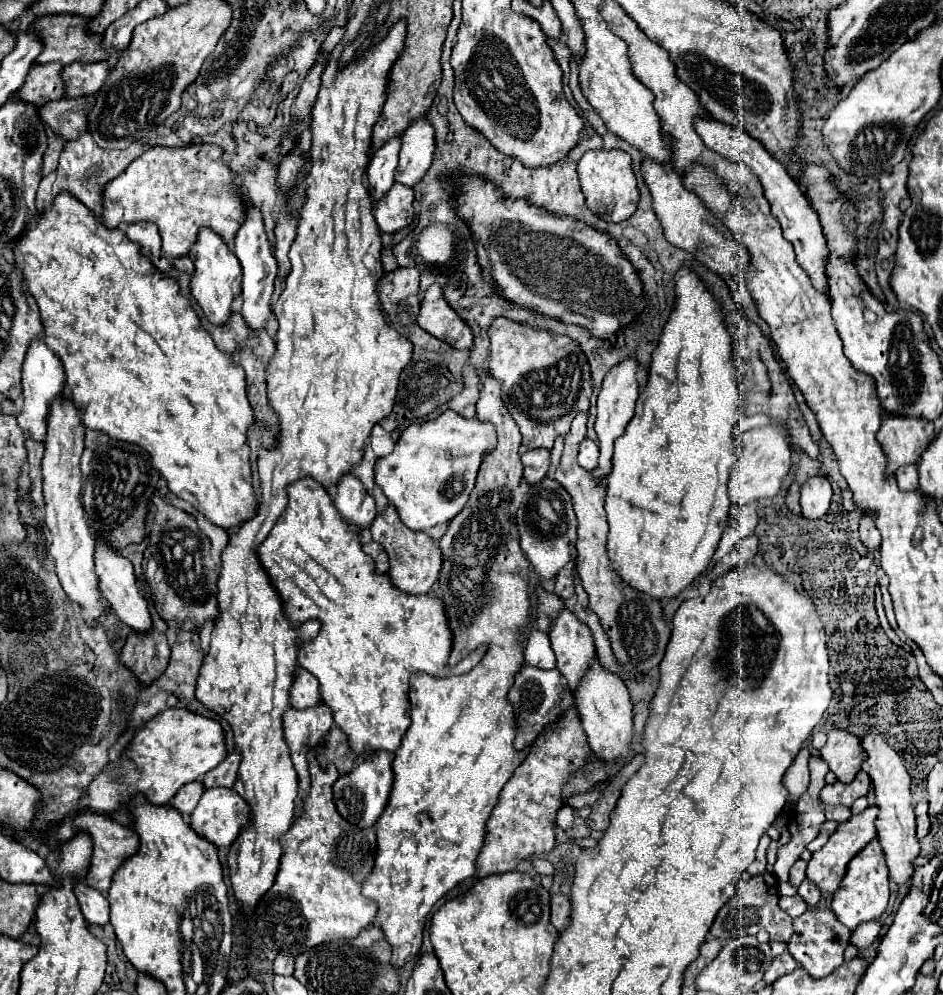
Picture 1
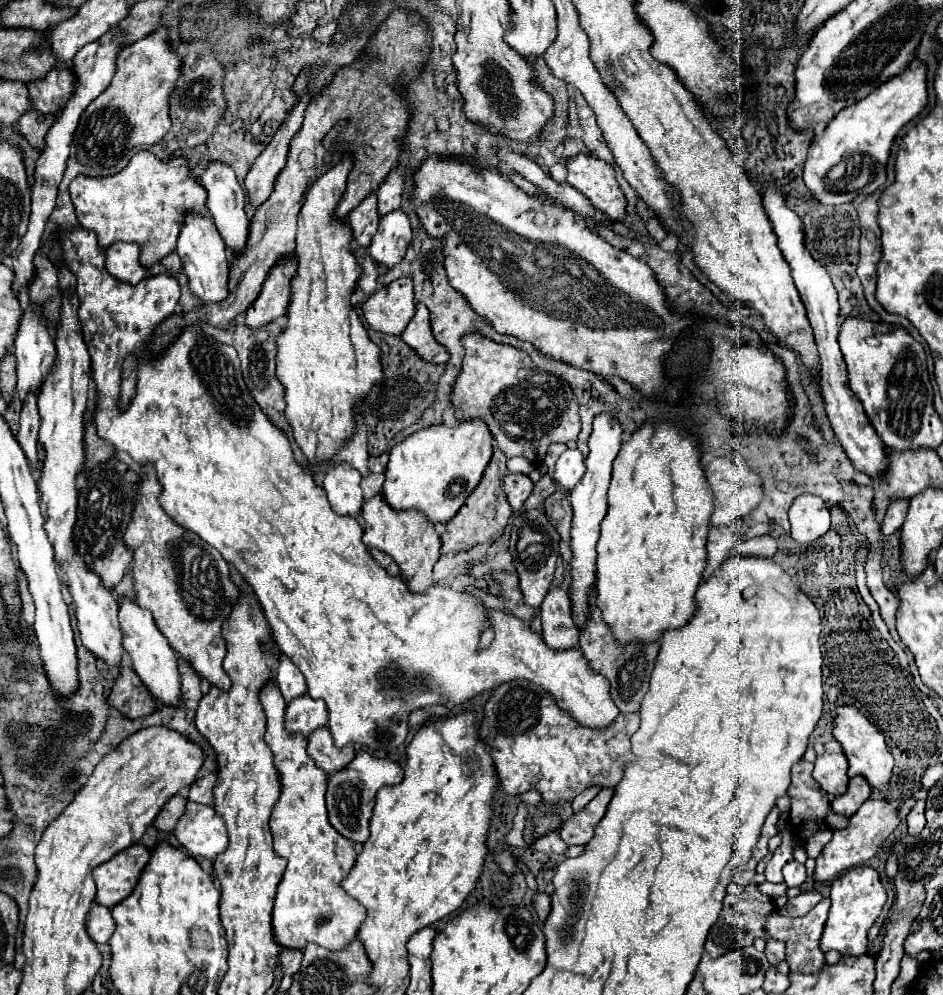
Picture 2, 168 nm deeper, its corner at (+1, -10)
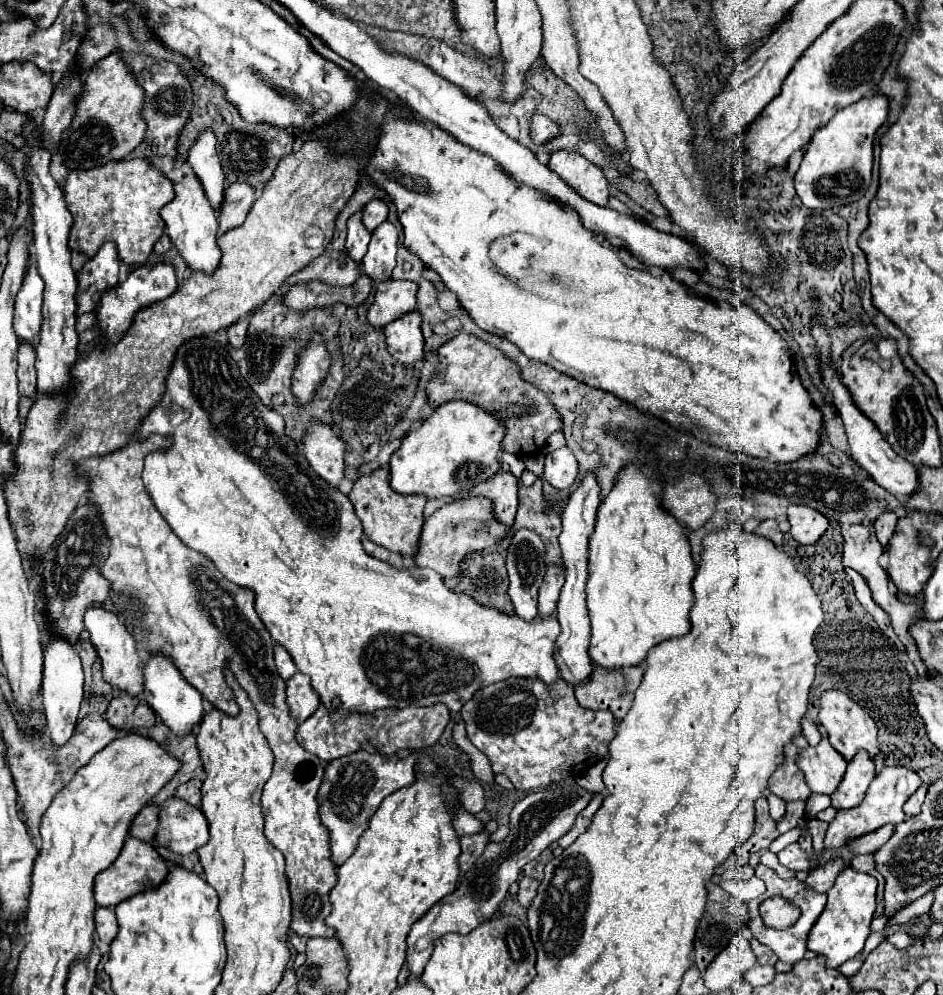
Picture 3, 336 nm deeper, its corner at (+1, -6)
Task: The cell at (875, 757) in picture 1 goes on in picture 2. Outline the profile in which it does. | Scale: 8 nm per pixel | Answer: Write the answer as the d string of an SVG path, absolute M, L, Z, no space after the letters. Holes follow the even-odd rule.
M837 706L835 710L835 726L833 736L841 742L843 752L849 760L849 776L863 776L871 788L879 790L881 794L889 792L889 782L893 776L893 756L887 748L885 736L853 706Z

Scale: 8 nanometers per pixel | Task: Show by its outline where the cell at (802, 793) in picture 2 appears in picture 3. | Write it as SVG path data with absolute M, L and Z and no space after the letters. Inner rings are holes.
M787 744L787 748L783 748L783 754L785 754L785 760L773 772L773 776L767 784L767 790L771 794L777 794L779 798L783 798L785 802L807 800L811 796L811 790L805 784L805 778L797 766L799 748L795 744Z

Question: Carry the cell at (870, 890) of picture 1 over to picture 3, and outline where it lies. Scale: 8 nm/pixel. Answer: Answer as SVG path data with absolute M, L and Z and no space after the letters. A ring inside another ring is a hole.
M845 868L827 892L827 906L807 936L807 948L827 958L829 968L839 968L843 962L855 958L869 936L869 926L875 912L875 888L877 880L869 874Z

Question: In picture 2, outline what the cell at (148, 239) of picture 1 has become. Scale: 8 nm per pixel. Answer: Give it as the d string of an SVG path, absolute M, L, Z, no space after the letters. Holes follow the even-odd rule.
M131 242L111 244L111 248L107 248L105 254L107 254L107 270L123 282L139 284L143 278L149 276L147 268L139 264L139 244Z

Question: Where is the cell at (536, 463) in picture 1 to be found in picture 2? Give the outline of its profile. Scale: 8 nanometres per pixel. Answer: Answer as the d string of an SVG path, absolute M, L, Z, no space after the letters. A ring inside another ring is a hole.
M507 474L505 484L503 484L503 492L507 494L507 500L511 504L513 510L521 510L523 502L529 498L531 494L531 478L527 474Z

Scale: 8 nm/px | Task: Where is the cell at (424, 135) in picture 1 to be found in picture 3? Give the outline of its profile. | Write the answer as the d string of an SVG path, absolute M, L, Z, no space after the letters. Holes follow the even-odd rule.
M373 200L363 208L363 226L373 232L381 222L387 220L387 204L381 200Z

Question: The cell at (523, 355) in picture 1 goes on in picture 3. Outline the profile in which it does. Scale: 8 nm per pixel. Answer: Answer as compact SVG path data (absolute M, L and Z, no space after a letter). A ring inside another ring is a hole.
M457 334L439 348L439 364L435 374L427 382L427 402L437 408L449 400L469 400L497 416L507 426L507 436L503 440L503 450L519 456L535 454L543 448L547 438L561 428L559 412L549 404L547 396L535 386L527 384L519 376L517 364L505 358L491 344L471 336Z

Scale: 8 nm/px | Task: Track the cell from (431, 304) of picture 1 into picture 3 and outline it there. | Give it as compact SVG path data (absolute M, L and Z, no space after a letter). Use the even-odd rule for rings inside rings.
M417 310L401 316L399 320L383 328L387 352L403 364L413 364L423 360L423 334L421 334L421 314Z

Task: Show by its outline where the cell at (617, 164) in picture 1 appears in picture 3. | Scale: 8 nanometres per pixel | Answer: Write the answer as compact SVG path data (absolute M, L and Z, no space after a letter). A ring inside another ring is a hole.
M557 150L551 154L547 166L579 196L585 200L597 204L597 206L607 206L609 200L609 182L603 174L603 170L589 162L585 156L579 152L569 152L569 150Z

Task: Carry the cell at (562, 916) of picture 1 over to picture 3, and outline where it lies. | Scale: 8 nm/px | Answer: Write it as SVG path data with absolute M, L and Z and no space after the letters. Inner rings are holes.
M521 878L519 880L519 892L517 892L517 900L523 908L527 908L531 904L531 900L537 894L537 886L539 882L535 878Z

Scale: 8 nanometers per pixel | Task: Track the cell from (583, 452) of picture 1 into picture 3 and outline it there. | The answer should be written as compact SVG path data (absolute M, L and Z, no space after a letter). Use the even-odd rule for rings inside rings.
M559 448L545 456L543 478L557 490L565 490L575 482L577 460L569 448Z

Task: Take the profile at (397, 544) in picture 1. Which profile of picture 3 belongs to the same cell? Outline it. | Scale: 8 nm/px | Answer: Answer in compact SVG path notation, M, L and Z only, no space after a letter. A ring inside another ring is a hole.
M381 466L371 474L359 476L349 492L349 500L355 506L355 514L361 520L363 532L369 540L407 558L411 558L417 552L419 534L423 528L423 508L427 498L395 494L389 486L389 466Z

